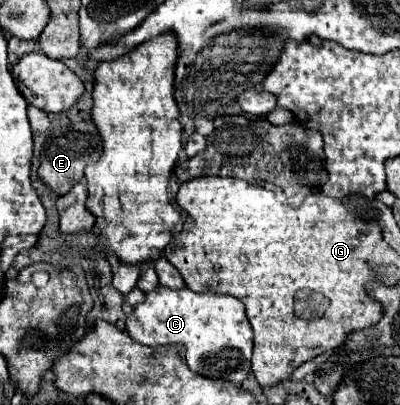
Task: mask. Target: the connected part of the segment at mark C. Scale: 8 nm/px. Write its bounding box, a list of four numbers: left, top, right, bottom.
[125,285,253,385]

